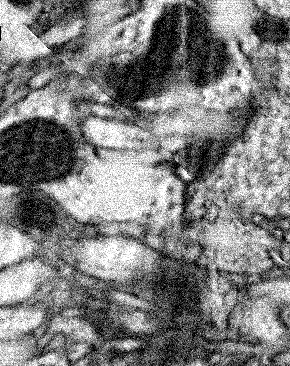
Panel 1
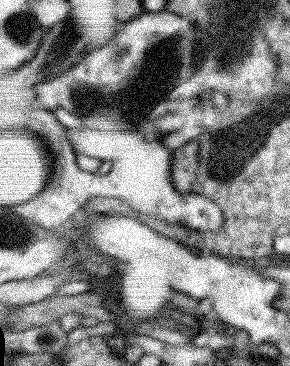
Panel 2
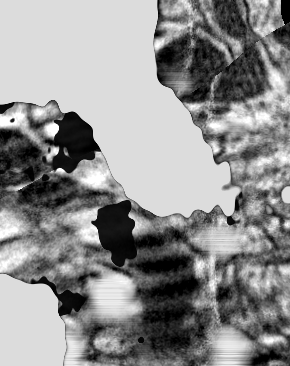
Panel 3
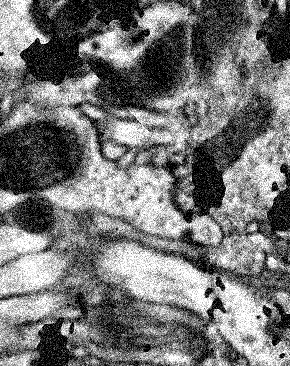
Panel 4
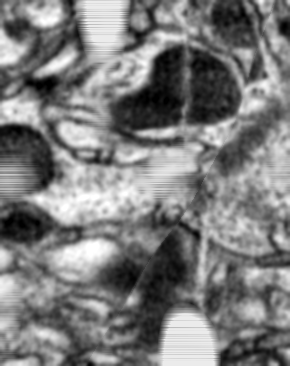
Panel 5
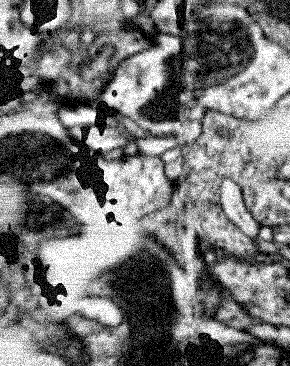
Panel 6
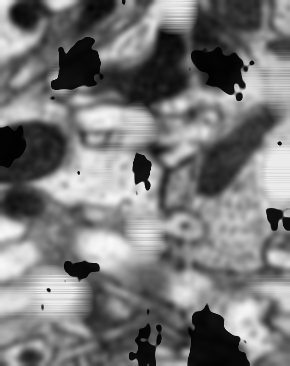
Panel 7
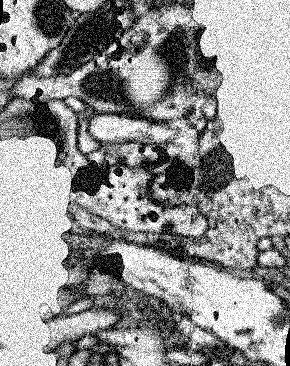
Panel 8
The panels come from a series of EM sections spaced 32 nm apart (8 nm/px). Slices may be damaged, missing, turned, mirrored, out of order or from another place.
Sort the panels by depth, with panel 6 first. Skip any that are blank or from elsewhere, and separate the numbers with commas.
6, 3, 5, 1, 7, 2, 4, 8

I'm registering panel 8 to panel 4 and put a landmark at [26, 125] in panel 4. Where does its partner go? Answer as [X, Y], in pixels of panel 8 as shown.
[19, 116]

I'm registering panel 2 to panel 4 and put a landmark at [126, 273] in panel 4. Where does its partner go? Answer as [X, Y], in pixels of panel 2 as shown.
[129, 248]

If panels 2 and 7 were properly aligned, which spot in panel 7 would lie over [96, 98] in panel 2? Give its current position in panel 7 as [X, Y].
[113, 72]

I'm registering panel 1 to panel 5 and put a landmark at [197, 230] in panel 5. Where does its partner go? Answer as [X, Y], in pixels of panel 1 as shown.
[205, 264]

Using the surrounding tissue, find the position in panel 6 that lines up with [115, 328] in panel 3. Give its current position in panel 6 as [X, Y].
[108, 352]

